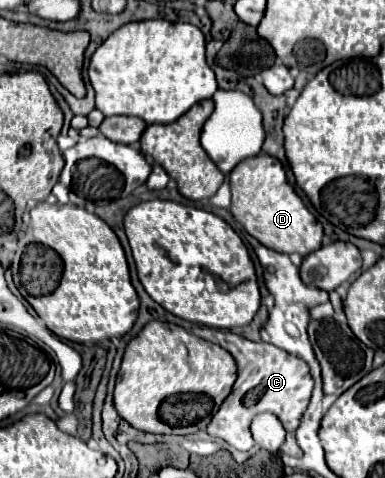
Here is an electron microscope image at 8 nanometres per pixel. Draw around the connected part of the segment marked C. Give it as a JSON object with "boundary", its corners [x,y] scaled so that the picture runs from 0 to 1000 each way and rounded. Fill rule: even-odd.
{"boundary":[[[501,684],[501,697],[532,713],[548,713],[558,722],[574,722],[590,730],[610,759],[616,759],[616,797],[595,822],[595,831],[579,839],[569,851],[564,868],[548,877],[538,906],[553,914],[569,914],[605,931],[621,944],[647,944],[652,939],[652,881],[673,864],[714,864],[735,893],[745,902],[766,902],[771,889],[782,885],[782,868],[792,851],[803,847],[808,814],[813,814],[813,793],[803,785],[803,768],[792,755],[782,755],[766,743],[751,743],[745,734],[688,718],[688,713],[647,713],[626,701],[553,688],[553,684]]]}

